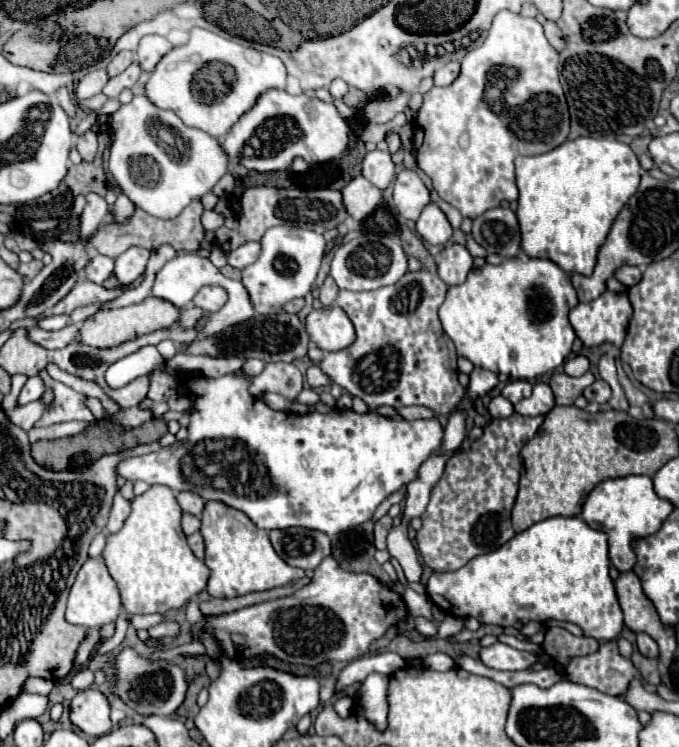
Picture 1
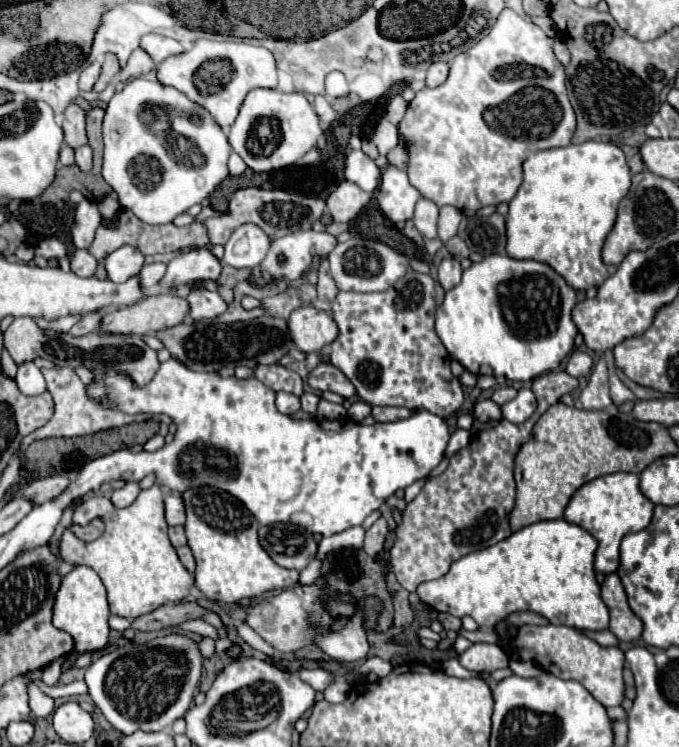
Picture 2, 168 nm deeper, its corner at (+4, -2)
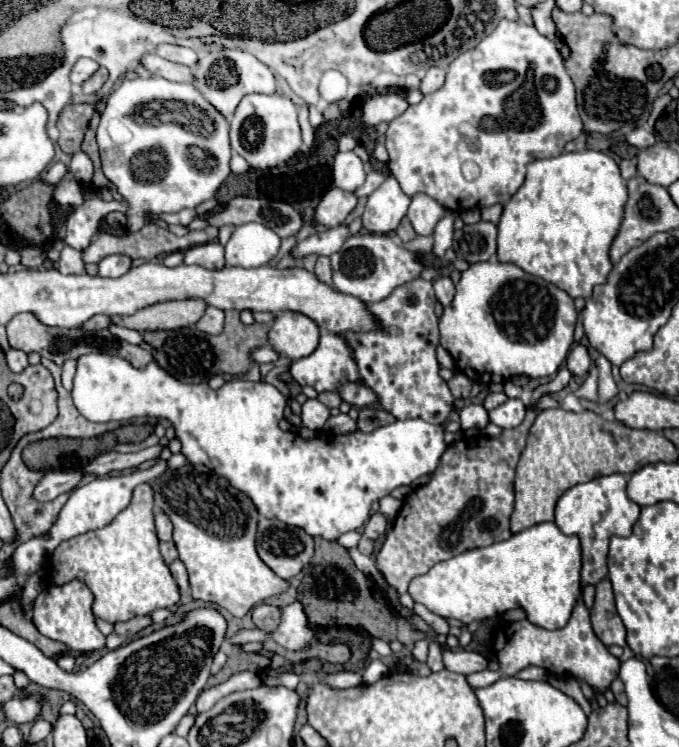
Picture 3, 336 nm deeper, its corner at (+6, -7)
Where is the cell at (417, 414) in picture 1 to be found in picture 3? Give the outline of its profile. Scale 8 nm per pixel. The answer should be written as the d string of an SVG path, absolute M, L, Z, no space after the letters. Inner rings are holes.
M366 406L366 408L360 408L360 416L358 416L358 428L362 432L372 432L380 426L386 426L386 424L392 424L396 418L386 412L386 410L380 410L376 406Z

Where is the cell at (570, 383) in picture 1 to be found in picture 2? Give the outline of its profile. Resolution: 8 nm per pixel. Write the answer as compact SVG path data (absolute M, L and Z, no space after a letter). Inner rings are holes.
M552 371L534 379L532 391L538 397L538 407L528 421L514 425L502 419L492 429L476 433L468 447L450 457L446 471L426 481L416 499L406 505L402 525L396 527L396 539L390 547L390 567L406 591L416 591L420 583L446 575L452 561L472 551L486 549L512 533L508 517L516 499L512 475L514 457L528 439L538 417L576 387L578 379L566 371Z

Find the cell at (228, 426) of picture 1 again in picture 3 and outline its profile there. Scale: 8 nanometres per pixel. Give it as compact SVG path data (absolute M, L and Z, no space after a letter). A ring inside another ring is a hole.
M88 354L78 358L72 398L78 412L90 422L130 420L136 416L170 420L176 438L182 444L180 454L186 456L188 464L204 464L218 476L226 478L232 488L244 492L252 500L258 514L264 518L276 518L324 540L338 540L342 534L362 528L370 518L372 502L384 498L398 486L408 486L420 476L432 474L448 448L444 442L444 428L420 418L404 422L396 420L394 424L376 428L368 434L360 430L352 434L318 432L316 438L302 438L296 432L280 430L280 400L286 398L272 384L236 378L214 390L208 382L184 384L162 370L156 362L148 364L144 370L136 370L126 360L108 354Z

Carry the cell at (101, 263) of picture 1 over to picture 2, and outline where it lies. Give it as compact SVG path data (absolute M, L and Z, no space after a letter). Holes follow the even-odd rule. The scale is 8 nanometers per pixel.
M76 249L70 257L70 269L80 277L92 277L96 271L96 265L98 261L86 249Z

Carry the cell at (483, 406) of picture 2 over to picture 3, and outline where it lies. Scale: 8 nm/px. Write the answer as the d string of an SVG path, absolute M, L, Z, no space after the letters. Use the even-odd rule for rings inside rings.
M470 404L466 408L462 408L460 412L460 424L464 430L468 428L486 428L490 424L490 418L488 418L488 410L480 404Z

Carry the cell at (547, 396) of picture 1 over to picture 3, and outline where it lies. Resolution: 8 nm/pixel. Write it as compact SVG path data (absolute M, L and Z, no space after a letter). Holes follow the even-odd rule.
M506 400L500 408L490 410L490 422L500 428L516 428L522 424L526 414L526 406L522 400Z

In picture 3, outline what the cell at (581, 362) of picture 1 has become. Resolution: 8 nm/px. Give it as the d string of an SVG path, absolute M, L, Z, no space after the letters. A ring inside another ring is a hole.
M576 344L576 346L572 348L572 352L568 354L566 368L568 368L574 376L586 376L586 374L588 374L590 356L588 356L588 350L586 350L582 344Z

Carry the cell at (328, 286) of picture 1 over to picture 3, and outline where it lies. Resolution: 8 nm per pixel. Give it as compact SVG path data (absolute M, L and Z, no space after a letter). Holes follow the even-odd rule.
M320 256L320 258L318 258L318 262L316 262L316 270L314 270L314 274L318 276L318 280L320 280L320 282L324 282L324 284L328 284L328 286L332 286L330 258L326 258L326 256Z

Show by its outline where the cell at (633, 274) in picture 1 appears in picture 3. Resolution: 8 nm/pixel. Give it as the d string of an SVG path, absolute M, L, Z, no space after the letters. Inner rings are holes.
M564 152L554 158L534 160L528 164L524 184L504 206L498 222L498 260L512 262L524 272L556 284L572 298L588 298L596 284L608 282L608 274L612 270L608 248L618 232L626 198L626 182L620 176L620 168L614 158L604 152Z

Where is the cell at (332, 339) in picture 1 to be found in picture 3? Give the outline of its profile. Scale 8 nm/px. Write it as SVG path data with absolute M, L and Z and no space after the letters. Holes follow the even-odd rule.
M282 312L276 316L268 340L272 340L272 346L280 356L298 360L316 350L320 328L312 318L300 312Z

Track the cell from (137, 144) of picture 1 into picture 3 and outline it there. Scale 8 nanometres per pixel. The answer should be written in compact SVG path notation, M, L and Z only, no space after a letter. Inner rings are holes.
M160 76L124 80L108 98L98 126L98 146L104 176L128 202L128 230L136 232L150 216L196 208L210 200L220 184L230 176L230 140L226 118L208 104L192 84L170 82Z

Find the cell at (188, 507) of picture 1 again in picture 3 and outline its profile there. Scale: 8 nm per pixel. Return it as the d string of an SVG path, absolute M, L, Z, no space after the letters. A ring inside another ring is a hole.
M156 508L154 514L156 514L156 532L158 532L158 538L160 540L172 540L172 530L174 530L172 520L160 508Z

